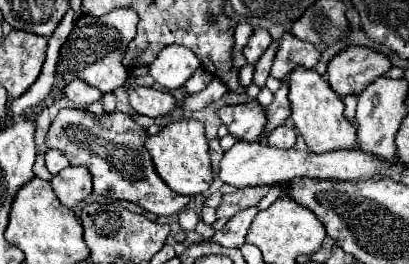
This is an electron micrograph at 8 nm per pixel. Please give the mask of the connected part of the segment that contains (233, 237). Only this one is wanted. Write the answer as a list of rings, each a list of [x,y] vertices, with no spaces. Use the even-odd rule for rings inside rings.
[[[258,207],[240,209],[232,219],[228,219],[226,227],[222,231],[216,231],[212,241],[224,245],[224,247],[242,247],[246,241],[246,233],[250,227],[252,213],[258,213]]]

